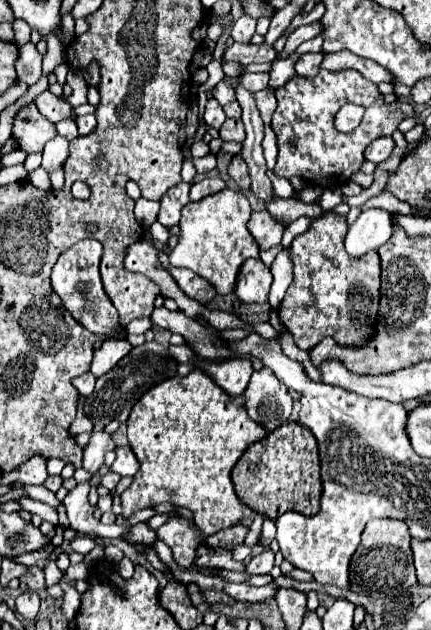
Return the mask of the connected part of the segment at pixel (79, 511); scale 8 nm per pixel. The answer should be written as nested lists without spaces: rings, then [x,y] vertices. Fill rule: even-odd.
[[[91,482],[77,484],[63,500],[71,528],[75,528],[79,534],[87,534],[93,538],[117,538],[128,532],[131,526],[103,524],[93,518],[93,506],[87,500],[89,490],[91,490]]]

